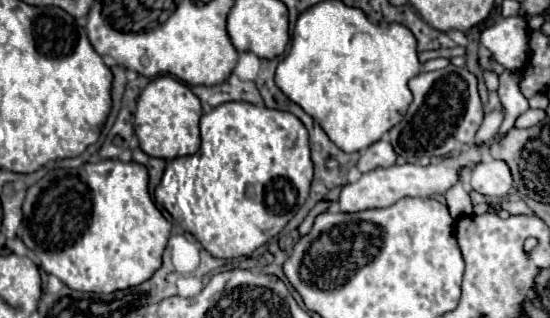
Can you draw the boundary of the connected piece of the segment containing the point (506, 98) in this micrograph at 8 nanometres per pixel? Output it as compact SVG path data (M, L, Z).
M504 70L500 74L498 96L504 110L504 122L500 126L500 134L506 134L506 130L514 126L518 116L522 116L530 108L526 96L520 92L520 82L522 78L520 78L520 72L516 70Z

